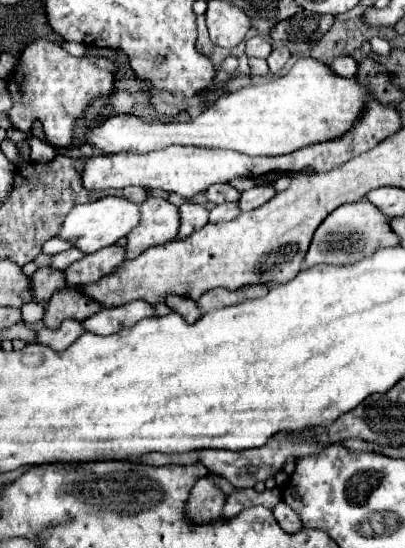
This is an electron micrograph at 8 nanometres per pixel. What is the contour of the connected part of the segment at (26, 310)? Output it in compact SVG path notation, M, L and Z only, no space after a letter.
M27 303L23 305L23 321L25 323L39 323L43 319L43 305L41 303Z

